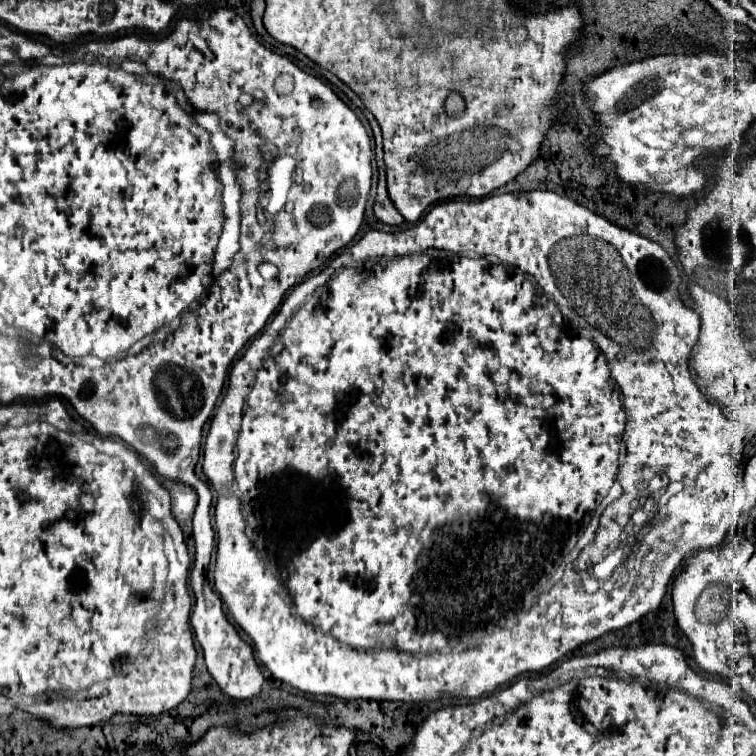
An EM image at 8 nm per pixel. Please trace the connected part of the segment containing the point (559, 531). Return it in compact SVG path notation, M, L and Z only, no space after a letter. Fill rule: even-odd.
M531 190L531 192L521 192L521 194L497 194L497 196L485 196L485 198L455 198L455 200L447 200L447 202L441 202L441 204L435 204L435 206L433 206L433 208L431 208L431 210L429 210L429 212L427 212L427 214L425 214L425 216L423 216L423 218L421 218L421 220L419 220L419 222L417 222L417 224L415 224L415 226L411 226L411 228L407 228L407 230L401 230L401 232L381 232L381 230L371 230L371 232L367 232L367 234L365 234L365 236L363 236L363 238L361 238L361 240L359 240L359 242L355 242L355 244L353 244L353 246L349 246L349 248L345 248L345 250L343 250L343 252L341 252L341 254L339 254L339 256L337 256L337 258L335 258L335 260L333 260L333 262L331 262L331 264L329 264L329 266L327 266L327 268L325 268L325 270L323 270L323 272L321 272L321 274L317 274L317 276L313 276L313 278L307 278L307 280L305 280L305 282L303 282L303 284L301 284L301 286L299 286L299 288L297 288L297 290L295 290L295 292L291 292L291 294L289 294L289 296L287 296L287 300L285 300L285 302L283 302L283 304L295 304L295 306L293 306L293 310L291 310L291 308L281 308L281 310L279 310L279 312L277 312L277 314L275 314L275 318L273 318L273 322L269 322L269 324L267 324L267 328L265 328L265 332L263 332L263 334L261 334L261 336L259 336L259 338L255 338L255 340L253 340L253 342L251 342L251 346L249 346L249 348L247 348L247 350L245 350L245 354L243 354L243 358L241 358L241 360L239 360L239 362L237 362L237 364L235 364L235 366L233 366L233 370L231 370L231 376L229 376L229 388L227 388L227 392L225 392L225 398L223 398L223 402L221 402L221 406L219 406L219 408L217 408L217 412L215 412L215 416L213 416L213 420L211 420L211 428L209 428L209 434L207 434L207 440L205 440L205 458L203 458L203 472L205 472L205 478L207 478L207 480L209 480L209 484L211 484L211 486L213 486L213 488L215 488L215 492L217 492L217 494L219 494L219 498L217 498L217 506L215 506L215 528L217 528L217 540L219 540L219 542L217 542L217 551L216 551L216 564L215 564L215 571L214 571L214 589L215 589L215 591L216 591L216 592L217 592L217 594L219 594L219 596L220 596L220 597L221 597L221 600L223 600L223 602L225 602L225 604L227 604L227 608L229 608L229 612L231 612L231 616L233 616L233 618L235 618L235 622L237 622L237 624L239 624L239 626L241 626L241 628L243 628L243 632L245 632L245 634L247 634L247 636L249 636L249 638L251 638L251 640L253 640L253 646L255 646L255 650L257 650L257 658L259 658L259 660L261 660L261 662L263 662L263 664L265 664L265 666L267 666L267 670L269 670L269 672L271 672L271 674L273 674L273 676L275 676L275 678L279 678L279 680L283 680L283 682L287 682L287 684L291 684L291 686L295 686L295 688L299 688L299 690L303 690L303 692L309 692L309 694L329 694L329 696L337 696L337 698L345 698L345 700L351 700L351 698L365 698L365 700L383 700L383 698L385 698L385 700L403 700L403 702L431 702L431 700L437 700L437 698L439 698L439 696L441 696L441 694L445 694L445 692L447 692L447 694L449 694L449 696L465 696L465 698L479 698L479 696L483 696L483 694L489 694L489 692L493 692L493 690L495 690L495 688L497 688L497 686L501 686L501 684L505 684L505 682L511 682L511 680L513 680L513 678L517 678L517 676L521 676L521 674L525 674L525 672L541 672L541 670L545 670L545 668L549 668L549 666L551 666L551 664L555 664L555 662L557 662L557 660L561 660L561 658L563 658L563 656L565 656L565 655L567 655L567 654L569 654L569 653L571 653L571 652L572 652L572 651L574 651L574 650L575 650L575 649L577 649L577 646L581 646L581 644L583 644L583 642L589 642L589 640L595 640L595 638L599 638L599 636L603 636L603 634L605 634L605 632L609 632L609 630L617 630L617 628L623 628L623 626L629 626L629 624L633 624L633 622L635 622L635 620L639 620L639 618L641 618L641 616L645 616L645 614L649 614L649 612L653 612L653 610L657 610L657 608L659 608L659 604L661 604L661 600L663 600L663 596L665 596L665 592L667 592L667 584L669 584L669 580L671 580L671 576L673 576L673 572L675 572L675 570L677 570L677 568L679 568L679 566L681 566L681 562L683 562L683 560L685 560L685 558L687 558L687 556L689 556L689 554L691 554L691 552L697 552L697 550L707 550L707 548L713 548L713 546L719 546L719 544L721 544L721 542L723 542L723 538L725 538L725 534L727 534L727 530L729 530L729 526L731 526L731 516L729 516L729 498L731 498L731 494L733 494L733 492L735 492L735 488L737 488L737 486L739 486L739 480L737 480L737 466L735 466L735 456L737 456L737 464L739 464L739 460L741 460L741 456L743 456L743 434L741 434L741 432L739 432L739 430L737 430L737 428L735 428L735 426L733 426L733 424L731 424L731 422L729 422L729 420L727 420L727 418L725 418L725 414L723 414L723 412L721 412L721 410L719 410L719 408L717 408L717 406L715 406L715 404L709 404L709 402L707 402L707 400L705 400L705 396L703 396L703 394L701 394L701 392L699 392L699 388L697 388L697 386L695 386L695 382L693 382L693 378L691 378L691 376L689 376L689 366L687 366L687 358L689 358L689 352L691 352L691 348L693 348L693 344L695 344L695 342L697 342L697 336L699 336L699 316L697 316L697 314L695 314L695 312L693 312L693 310L687 310L687 308L685 308L685 306L683 306L683 304L681 304L681 302L679 302L679 300L677 300L677 292L679 292L679 286L681 286L681 270L679 270L679 266L677 266L677 264L675 264L675 262L673 262L673 260L671 260L671 258L669 258L669 256L667 256L667 252L665 252L665 250L663 250L663 248L661 248L661 246L659 246L659 244L657 244L657 242L653 242L653 240L649 240L649 238L643 238L643 236L639 236L639 234L635 234L635 232L629 232L629 230L623 230L623 228L619 228L619 226L617 226L617 224L611 224L611 222L609 222L609 220L607 220L607 218L605 218L605 216L599 216L599 214L595 214L595 212L591 212L591 210L589 210L589 208L583 208L583 206L581 206L581 204L577 204L577 202L575 202L575 200L571 200L571 198L565 198L565 196L559 196L559 194L555 194L555 192L551 192L551 190ZM469 252L475 252L475 254L479 254L479 256L497 256L497 258L499 258L499 260L501 260L501 262L503 262L503 264L497 264L497 262L495 262L495 264L493 264L493 262L487 262L487 260L479 260L479 258L475 258L475 260L473 260L473 258L465 258L465 256L457 256L457 254L469 254ZM563 312L565 312L565 314L567 314L567 316L571 316L571 322L573 322L573 324L575 324L575 326L577 326L577 328L579 328L579 330L581 330L581 332L583 332L583 334L587 334L587 336L589 336L589 338L591 338L591 340L593 340L593 342L595 342L595 344L597 344L597 346L599 346L599 348L601 348L601 352L603 352L603 354L605 354L605 356L603 356L603 354L599 354L599 348L595 348L595 344L593 344L593 342L591 342L591 340L587 340L587 338L585 338L585 336L569 336L569 322L567 322L567 318L565 318L565 316L563 316ZM283 324L287 324L287 326L285 326L285 330L283 330L283 334L281 334L281 340L283 340L283 342L287 342L287 352L283 352L283 348L285 348L285 346L283 346L283 344L281 344L281 366L279 366L279 362L277 362L277 360L275 360L275 356L273 356L273 348L271 348L271 344L273 344L273 342L275 342L275 338L277 338L277 334L279 334L279 330L281 330L281 328L283 328ZM613 381L614 381L614 383L615 383L615 384L617 384L617 386L619 386L619 390L621 390L621 396L623 396L623 398L621 398L621 402L623 402L623 408L621 408L621 402L619 402L619 394L617 394L617 392L615 392L615 386L613 386ZM529 466L539 466L539 472L535 472L535 476L533 476L533 474L531 474L531 472L529 472L529 470L531 470L531 468L529 468ZM657 474L665 474L665 476L669 476L669 480L671 480L671 482L669 482L669 486L665 486L665 488L663 488L663 490L657 490L657 492L655 492L655 500L657 500L657 514L655 514L655 516L653 516L653 520L651 520L651 522L649 522L649 520L647 520L647 524L643 524L643 526L633 526L633 524L631 524L631 526L629 526L629 524L627 524L627 528L623 528L623 532L619 532L619 536L625 536L625 540L623 540L623 538L621 538L621 540L619 540L619 546L621 546L621 552L623 552L623 564L624 564L624 567L625 567L625 568L626 568L626 569L627 569L627 572L626 572L626 573L625 573L625 575L624 575L624 576L623 576L623 578L619 578L619 580L617 580L617 582L615 582L615 586L613 586L613 590L611 590L611 592L595 592L595 594L587 594L587 592L585 592L585 588L583 588L583 584L579 584L579 580L577 580L577 584L575 584L575 582L569 582L569 580L567 580L567 582L565 582L565 580L559 580L559 582L557 582L557 584L555 584L555 586L553 586L553 588L551 588L551 590L545 590L545 586L543 586L543 584L545 584L545 580L547 580L547 578L549 578L549 576L551 576L551 574L553 574L553 572L555 572L555 568L557 568L557 566L559 566L559 560L561 560L561 558L563 558L563 554L565 554L565 550L567 550L567 546L569 546L569 544L571 544L571 540L575 540L575 536L577 536L577 534L579 534L579 532L581 532L581 530L583 530L583 528L585 528L585 524L587 524L587 522L589 522L589 520L591 520L591 514L593 514L593 512L595 512L595 508L597 508L597 506L599 506L599 504L601 504L601 500L603 500L603 498L605 498L605 496L607 496L607 492L609 492L609 488L611 488L611 486L613 486L613 482L615 482L615 478L617 478L617 481L618 481L618 482L619 482L619 483L620 483L620 485L621 485L621 487L622 487L622 494L621 494L621 496L620 496L620 497L619 497L619 498L617 498L617 499L615 499L615 500L614 500L614 501L613 501L613 502L612 502L612 503L611 503L611 504L610 504L610 505L609 505L609 506L608 506L608 507L607 507L607 508L606 508L606 509L605 509L605 510L604 510L604 512L603 512L603 513L602 513L602 515L601 515L601 518L600 518L600 523L599 523L599 528L598 528L598 530L597 530L597 532L596 532L596 534L595 534L595 538L594 538L594 540L593 540L593 542L592 542L592 543L591 543L591 544L589 544L589 545L587 545L587 548L590 548L590 549L591 549L591 550L593 550L593 549L594 549L594 551L595 551L595 550L596 550L596 551L595 551L595 552L596 552L596 553L599 553L599 554L600 554L600 555L604 555L604 556L601 556L601 557L605 557L605 556L606 556L606 552L607 552L607 550L608 550L608 545L609 545L609 544L611 544L611 543L613 543L613 542L614 542L614 537L618 537L618 529L621 529L621 528L620 528L620 526L619 526L619 525L618 525L618 524L617 524L617 522L616 522L616 521L615 521L615 518L616 518L616 516L617 516L617 515L618 515L618 514L619 514L619 513L630 513L630 512L629 512L629 511L630 511L630 510L631 510L631 511L632 511L632 509L631 509L631 506L630 506L630 504L631 504L631 502L632 502L632 501L633 501L633 500L635 500L635 499L636 499L636 498L638 498L638 497L639 497L639 491L640 491L640 490L643 490L643 489L645 489L645 488L647 488L647 487L648 487L648 484L649 484L649 480L651 480L651 478L653 478L653 476L657 476ZM245 520L247 520L247 522L249 522L249 526L251 526L251 528L253 528L253 530L257 530L257 534L259 534L259 536L261 536L261 538L263 538L263 544L265 544L265 548L271 548L271 556L273 556L273 558L275 558L275 562L287 562L287 576L273 576L273 574L270 574L270 572L271 572L271 571L270 571L270 569L269 569L269 568L266 568L266 566L265 566L265 564L264 564L264 563L263 563L263 561L262 561L262 560L263 560L263 559L262 559L262 557L261 557L261 553L262 553L262 552L260 552L260 550L259 550L259 548L257 548L257 547L255 547L255 545L254 545L254 543L253 543L253 541L251 541L251 542L249 542L249 538L247 538L247 534L245 534L245 527L246 527L246 521L245 521ZM523 602L527 602L527 606L529 606L529 608L521 608L521 610L519 610L519 614L517 614L517 606L519 606L519 604L523 604Z

